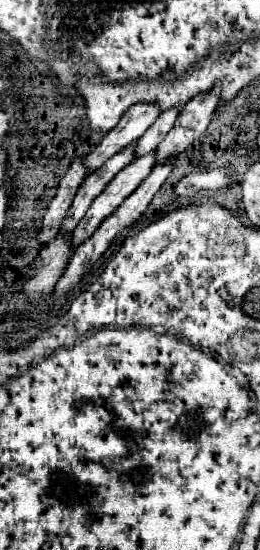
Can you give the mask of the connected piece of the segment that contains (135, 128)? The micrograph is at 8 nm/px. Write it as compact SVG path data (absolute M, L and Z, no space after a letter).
M137 102L133 104L119 120L119 124L109 130L105 134L105 138L101 140L101 144L87 154L85 158L85 166L89 168L89 172L93 172L95 168L103 166L103 162L107 158L111 158L113 154L117 154L119 150L123 150L123 146L135 142L137 138L141 138L141 134L161 116L161 108L157 106L157 102Z

